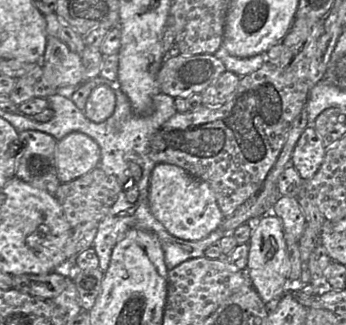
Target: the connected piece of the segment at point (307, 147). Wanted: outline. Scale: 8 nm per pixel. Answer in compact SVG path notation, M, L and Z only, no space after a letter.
M312 124L307 126L293 150L291 165L304 180L311 179L324 161L326 148Z

